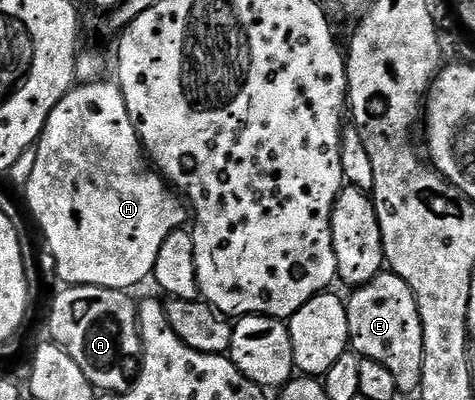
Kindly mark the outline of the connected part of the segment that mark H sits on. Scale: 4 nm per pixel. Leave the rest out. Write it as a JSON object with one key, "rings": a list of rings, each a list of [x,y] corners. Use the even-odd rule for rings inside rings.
{"rings":[[[99,80],[97,82],[84,82],[78,85],[75,85],[74,89],[69,90],[67,94],[63,96],[60,100],[60,104],[56,104],[56,108],[52,108],[52,112],[48,116],[48,120],[44,124],[44,128],[42,129],[42,135],[38,137],[36,147],[36,164],[33,165],[33,171],[31,179],[25,184],[24,193],[26,193],[26,202],[30,205],[30,210],[34,213],[33,221],[36,223],[38,221],[37,229],[40,231],[42,229],[42,234],[46,237],[46,246],[50,249],[50,254],[54,257],[54,266],[58,269],[58,278],[62,281],[62,284],[66,286],[103,286],[104,288],[112,288],[113,290],[124,290],[129,291],[131,289],[130,286],[138,286],[141,284],[145,278],[149,279],[154,272],[154,265],[156,264],[156,256],[160,256],[160,248],[164,244],[164,240],[168,240],[168,236],[172,236],[172,232],[174,230],[183,229],[187,225],[188,222],[188,210],[184,205],[183,199],[179,197],[177,193],[168,185],[165,177],[159,174],[157,170],[154,169],[153,165],[148,161],[143,149],[142,142],[138,138],[138,133],[136,132],[136,128],[132,124],[132,120],[128,116],[128,108],[124,104],[124,96],[122,95],[122,89],[118,86],[117,81],[110,80],[110,82],[106,82],[107,80]]]}

